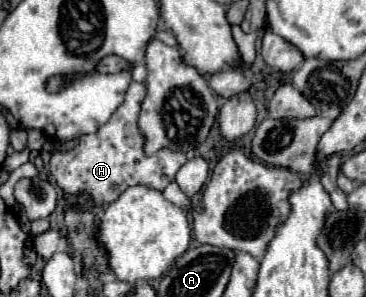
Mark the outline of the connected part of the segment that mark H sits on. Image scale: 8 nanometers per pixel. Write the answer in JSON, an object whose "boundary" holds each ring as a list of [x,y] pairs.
{"boundary":[[[131,83],[125,101],[121,107],[111,115],[111,119],[101,125],[95,133],[81,135],[79,143],[69,149],[69,151],[57,151],[51,155],[49,167],[51,175],[55,177],[57,185],[67,191],[67,193],[81,193],[87,191],[93,195],[95,205],[109,205],[113,203],[127,187],[143,185],[155,191],[163,191],[173,179],[177,169],[185,165],[185,155],[183,153],[173,153],[169,149],[161,149],[157,153],[163,153],[163,157],[145,157],[143,153],[143,137],[137,129],[137,117],[141,103],[145,99],[145,85],[143,83]]]}

